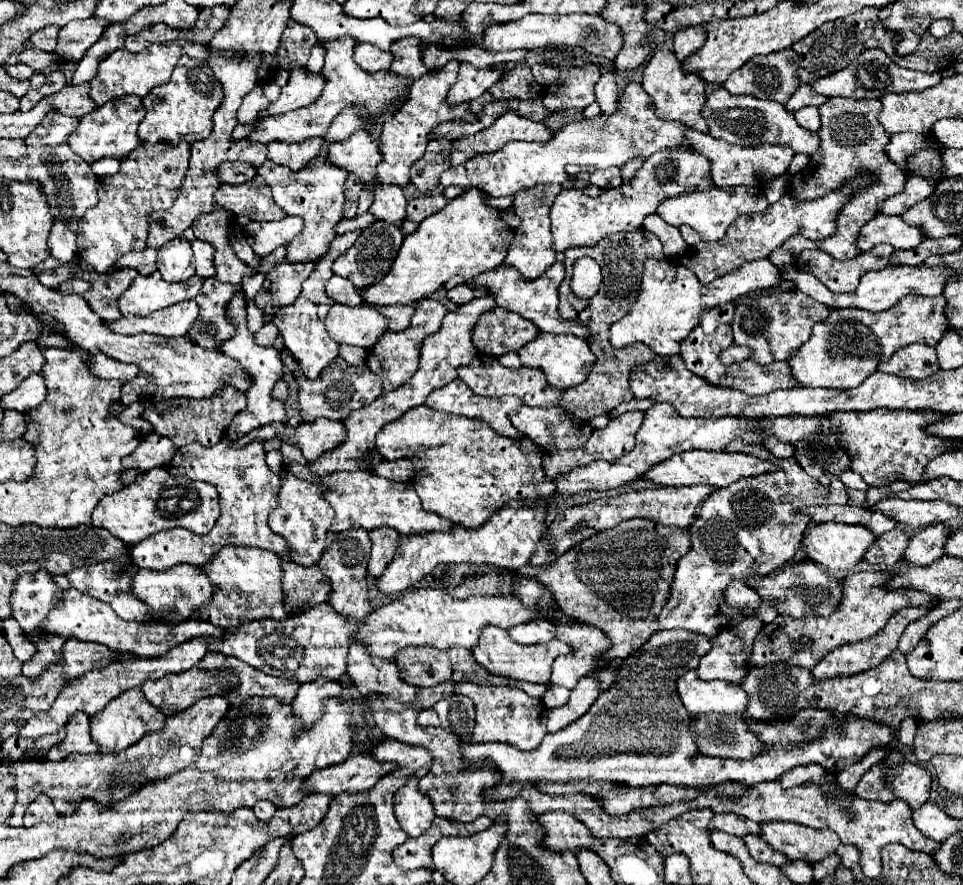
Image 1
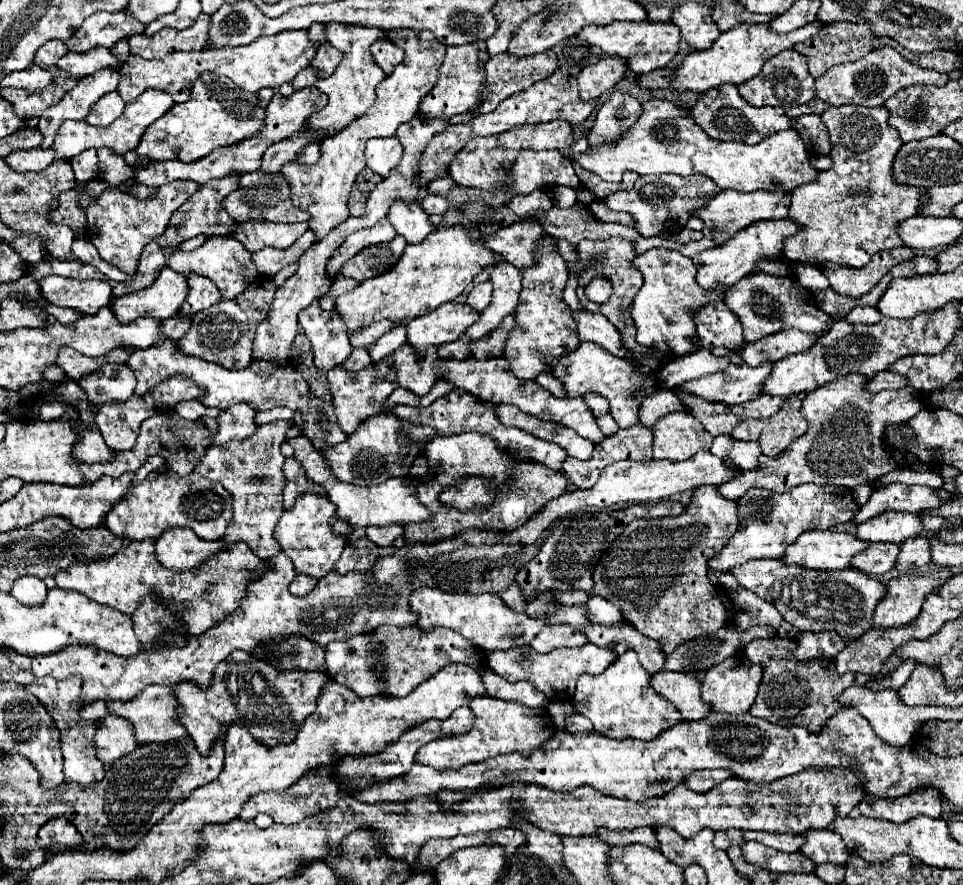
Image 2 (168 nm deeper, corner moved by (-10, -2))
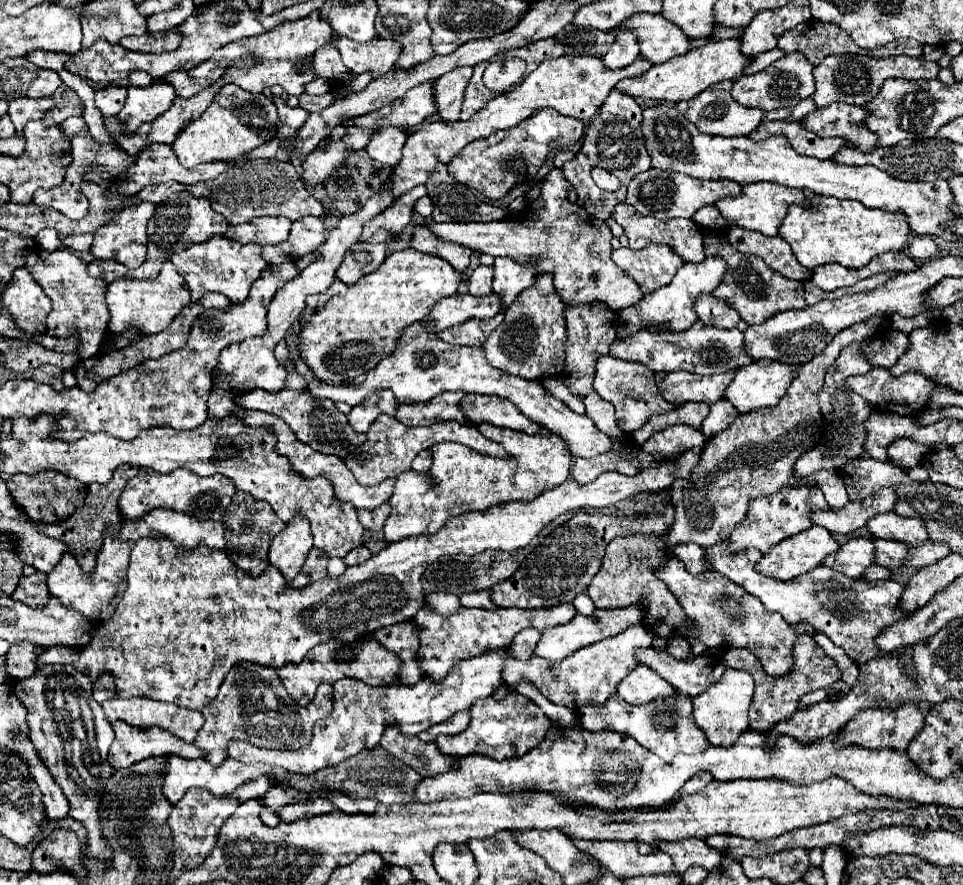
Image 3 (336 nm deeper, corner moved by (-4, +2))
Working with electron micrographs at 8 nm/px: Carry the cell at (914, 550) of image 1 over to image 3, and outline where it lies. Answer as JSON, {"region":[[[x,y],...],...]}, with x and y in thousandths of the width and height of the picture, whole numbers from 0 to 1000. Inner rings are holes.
{"region":[[[907,609],[909,616],[909,636],[911,638],[919,638],[923,643],[934,643],[940,627],[942,627],[942,618],[940,614],[927,614],[927,611],[915,611],[915,609]]]}

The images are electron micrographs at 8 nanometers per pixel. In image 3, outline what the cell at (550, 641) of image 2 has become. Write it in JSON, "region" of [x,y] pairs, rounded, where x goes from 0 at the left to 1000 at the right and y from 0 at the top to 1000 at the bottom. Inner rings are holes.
{"region":[[[657,684],[649,686],[649,688],[634,688],[634,690],[632,688],[618,688],[616,695],[612,695],[612,697],[599,693],[591,704],[566,711],[562,715],[562,722],[560,722],[558,731],[556,731],[556,740],[564,742],[564,745],[570,745],[570,747],[583,747],[583,745],[595,740],[603,731],[610,731],[610,729],[616,729],[624,722],[647,715],[655,706],[668,706],[668,693]]]}

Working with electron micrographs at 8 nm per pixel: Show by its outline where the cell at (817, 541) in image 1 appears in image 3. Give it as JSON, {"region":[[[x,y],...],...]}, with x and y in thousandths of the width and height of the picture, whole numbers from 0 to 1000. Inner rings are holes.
{"region":[[[842,595],[834,602],[813,609],[807,618],[799,620],[784,638],[790,650],[819,656],[853,638],[853,634],[869,623],[871,614],[855,595]]]}

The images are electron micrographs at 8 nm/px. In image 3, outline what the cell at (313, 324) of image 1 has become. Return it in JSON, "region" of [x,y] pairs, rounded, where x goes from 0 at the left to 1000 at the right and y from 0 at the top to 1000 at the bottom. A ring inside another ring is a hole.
{"region":[[[433,209],[427,216],[418,218],[416,223],[410,225],[410,229],[406,234],[402,234],[398,241],[394,241],[389,247],[385,247],[383,252],[379,252],[377,256],[377,266],[385,266],[387,261],[394,259],[402,259],[402,261],[418,261],[425,252],[427,252],[427,243],[429,243],[429,232],[435,223],[443,220],[441,209]]]}

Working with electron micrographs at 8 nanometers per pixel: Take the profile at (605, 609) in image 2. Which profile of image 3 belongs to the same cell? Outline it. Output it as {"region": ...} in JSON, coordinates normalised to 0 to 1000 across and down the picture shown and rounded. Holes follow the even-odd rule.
{"region":[[[443,681],[433,690],[429,697],[433,713],[435,713],[435,733],[433,733],[433,747],[439,765],[458,772],[475,745],[489,745],[493,740],[499,740],[508,733],[524,733],[531,729],[533,720],[547,708],[556,708],[560,713],[585,706],[597,695],[597,686],[593,681],[585,681],[583,686],[572,686],[570,690],[541,690],[541,688],[483,688],[468,695],[456,695],[452,693]]]}

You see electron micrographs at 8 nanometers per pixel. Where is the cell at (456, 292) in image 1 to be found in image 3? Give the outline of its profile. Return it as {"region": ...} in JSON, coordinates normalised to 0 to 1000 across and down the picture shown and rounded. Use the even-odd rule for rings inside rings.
{"region":[[[497,299],[487,313],[487,331],[489,333],[508,333],[512,329],[510,318],[512,318],[512,302]]]}

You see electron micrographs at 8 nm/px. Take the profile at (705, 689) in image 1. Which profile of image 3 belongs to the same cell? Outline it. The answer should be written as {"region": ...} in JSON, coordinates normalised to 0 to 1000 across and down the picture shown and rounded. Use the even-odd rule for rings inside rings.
{"region":[[[664,751],[661,756],[657,756],[641,774],[641,785],[655,797],[668,797],[682,788],[693,788],[697,783],[701,783],[701,776],[697,776],[691,767],[686,767],[672,751]]]}

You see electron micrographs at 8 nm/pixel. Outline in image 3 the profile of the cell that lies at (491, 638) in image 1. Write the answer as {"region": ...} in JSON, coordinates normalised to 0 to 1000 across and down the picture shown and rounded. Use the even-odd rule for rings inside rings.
{"region":[[[653,708],[653,713],[647,713],[637,722],[628,722],[624,727],[616,727],[616,731],[605,731],[603,736],[597,736],[591,745],[585,745],[583,749],[572,751],[568,745],[558,745],[556,740],[547,747],[531,742],[524,747],[522,765],[531,776],[533,772],[537,772],[537,767],[549,767],[574,797],[591,799],[595,803],[607,797],[626,799],[628,792],[637,788],[641,772],[664,751],[659,736],[666,731],[674,731],[676,724],[678,720],[674,720],[674,713],[670,708]]]}

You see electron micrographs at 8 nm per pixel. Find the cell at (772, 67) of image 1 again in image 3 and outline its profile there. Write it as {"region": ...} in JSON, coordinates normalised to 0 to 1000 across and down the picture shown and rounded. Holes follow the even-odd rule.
{"region":[[[817,60],[809,69],[801,71],[796,78],[784,82],[784,85],[767,87],[759,98],[759,107],[772,121],[782,121],[782,123],[790,123],[790,125],[801,125],[801,123],[809,123],[809,121],[821,123],[832,112],[838,112],[844,107],[846,94],[844,94],[842,80],[844,80],[844,73],[838,69],[836,62]]]}

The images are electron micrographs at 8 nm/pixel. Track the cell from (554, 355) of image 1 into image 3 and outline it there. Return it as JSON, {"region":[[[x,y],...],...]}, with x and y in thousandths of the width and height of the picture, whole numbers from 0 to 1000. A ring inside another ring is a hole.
{"region":[[[628,401],[628,406],[620,408],[620,424],[618,424],[618,442],[632,455],[639,458],[639,467],[641,467],[641,478],[645,482],[645,487],[649,489],[657,489],[664,482],[668,482],[678,469],[684,467],[695,467],[701,462],[701,458],[693,455],[682,435],[680,435],[680,426],[678,419],[674,419],[672,415],[666,415],[664,410],[653,410],[653,408],[645,408],[641,403]]]}

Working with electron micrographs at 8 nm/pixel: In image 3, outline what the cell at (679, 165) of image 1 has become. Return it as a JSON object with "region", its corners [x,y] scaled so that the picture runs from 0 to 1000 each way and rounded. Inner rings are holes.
{"region":[[[674,191],[659,202],[655,202],[651,211],[651,229],[657,232],[666,243],[676,243],[684,247],[699,247],[699,245],[720,245],[722,238],[726,238],[732,232],[740,232],[747,225],[753,223],[765,223],[769,218],[767,207],[761,205],[728,205],[720,202],[709,195],[699,195],[699,193],[684,193],[684,191]]]}

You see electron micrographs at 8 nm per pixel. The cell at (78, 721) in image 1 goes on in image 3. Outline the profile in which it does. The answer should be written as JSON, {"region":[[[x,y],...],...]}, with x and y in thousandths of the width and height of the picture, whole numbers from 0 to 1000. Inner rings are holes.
{"region":[[[119,815],[117,826],[119,826],[119,837],[115,842],[117,869],[134,867],[140,860],[161,853],[186,853],[190,858],[213,855],[213,849],[207,846],[202,840],[192,840],[182,831],[175,831],[175,826],[167,826],[165,821],[144,824]]]}

